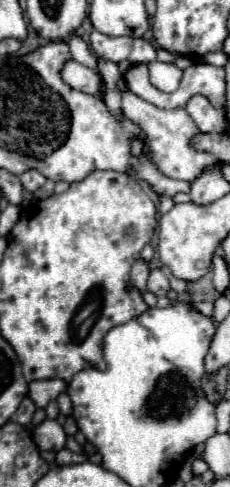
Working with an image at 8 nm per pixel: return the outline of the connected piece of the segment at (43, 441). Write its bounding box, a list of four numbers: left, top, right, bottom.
[34,420,66,452]

